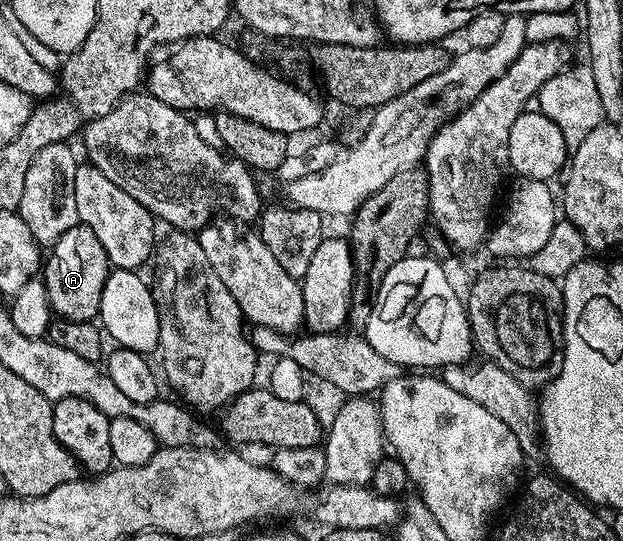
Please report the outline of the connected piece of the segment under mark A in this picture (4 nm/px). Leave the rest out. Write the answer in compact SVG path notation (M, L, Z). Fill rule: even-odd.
M81 223L64 231L44 261L44 280L53 316L69 321L94 321L101 311L101 296L111 270L108 255L100 239L96 239L96 231Z

